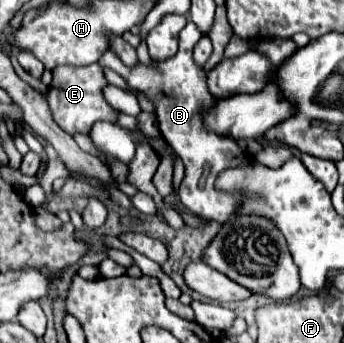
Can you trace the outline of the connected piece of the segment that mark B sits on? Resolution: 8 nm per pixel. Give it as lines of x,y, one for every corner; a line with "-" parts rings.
188,21
186,27
180,31
178,53
166,61
158,61
156,63
158,69
150,69
144,65
136,65
132,69
124,67
124,63
112,51
106,51
98,63
104,69
112,69
112,71
120,73
128,81
130,87
144,91
148,95
148,99
152,99
156,103
156,119
158,119
160,135
166,139
166,143
172,149
176,149
176,153
180,155
180,159
186,167
186,175
184,175
179,189
181,204
196,215
214,219
218,223
226,223
228,217
232,217
232,213
236,213
238,199
232,193
224,193
224,191
216,189
214,181
220,175
220,171
224,171
224,169
248,165
250,155
238,145
236,139
216,135
214,131
206,129
206,125
204,125
202,111
208,111
208,107
212,107
216,103
216,99
212,97
212,93
206,87
206,77
204,77
202,67
198,67
192,59
192,49
200,37
202,35
196,29
196,25
192,25

